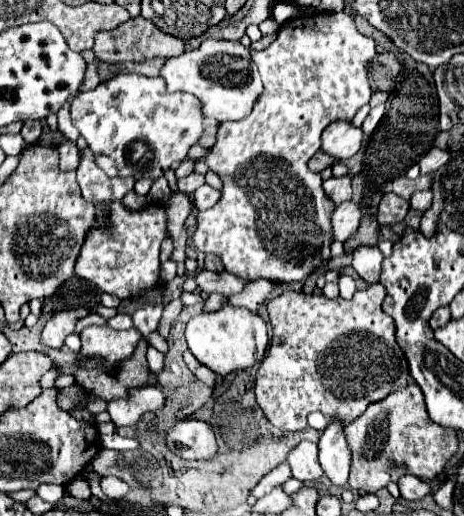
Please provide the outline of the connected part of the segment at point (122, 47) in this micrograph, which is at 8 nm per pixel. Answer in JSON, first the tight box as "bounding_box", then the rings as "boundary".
{"bounding_box":[92,16,184,64],"boundary":[[[138,16],[138,18],[130,18],[128,22],[124,22],[122,26],[114,28],[114,30],[98,32],[92,50],[100,62],[118,64],[118,62],[140,62],[140,60],[148,60],[148,58],[156,58],[156,56],[160,56],[160,58],[178,56],[184,52],[184,42],[180,38],[164,34],[152,22]]]}

